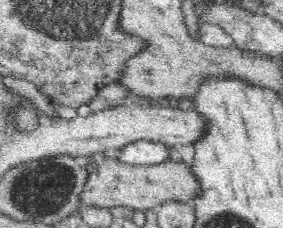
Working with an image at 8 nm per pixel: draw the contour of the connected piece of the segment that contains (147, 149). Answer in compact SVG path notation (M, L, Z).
M141 140L137 143L126 146L118 157L124 162L138 164L140 166L160 165L170 160L170 149L166 143L150 140Z

